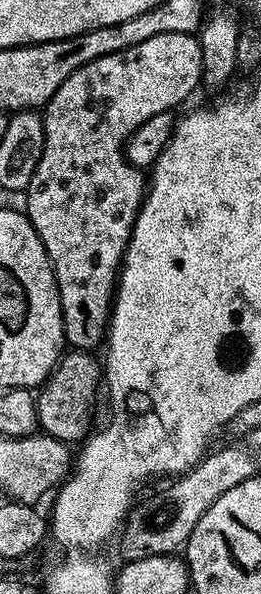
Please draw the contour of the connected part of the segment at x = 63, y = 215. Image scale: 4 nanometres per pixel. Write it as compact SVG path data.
M165 33L164 35L152 35L152 39L144 39L144 43L136 43L136 47L128 47L124 51L116 51L112 55L104 55L100 59L92 59L84 67L72 71L64 83L60 83L60 91L52 95L52 99L44 106L44 151L40 155L40 163L36 163L36 171L32 175L30 185L24 191L26 206L24 212L34 224L34 230L40 235L44 243L46 253L50 256L50 266L54 269L54 278L58 280L58 294L62 300L62 322L64 323L64 335L66 345L78 351L94 351L103 344L106 336L106 327L110 323L110 306L114 303L114 291L118 274L122 267L122 256L126 253L126 248L132 235L132 227L136 223L136 215L140 211L142 201L146 198L148 188L148 177L143 170L131 165L126 159L124 146L126 141L152 115L169 113L177 110L177 105L181 101L186 101L194 93L194 88L199 88L202 79L202 52L198 46L197 36L188 33Z

